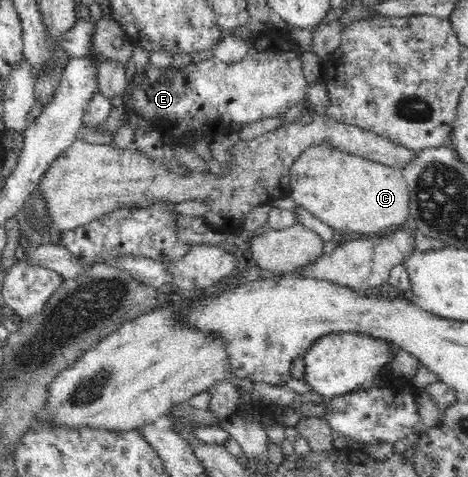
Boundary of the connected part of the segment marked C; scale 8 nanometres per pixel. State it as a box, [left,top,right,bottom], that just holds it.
[290,144,410,233]

